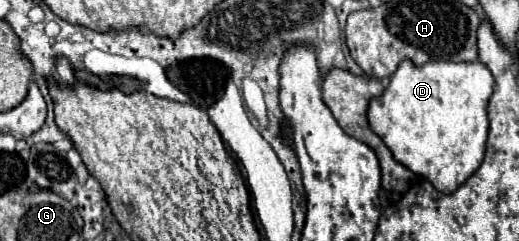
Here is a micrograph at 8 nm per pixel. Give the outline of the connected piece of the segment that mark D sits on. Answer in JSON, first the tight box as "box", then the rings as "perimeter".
{"box":[369,60,495,192],"perimeter":[[[403,60],[389,88],[369,104],[371,130],[387,144],[395,160],[427,178],[439,192],[455,192],[483,162],[489,118],[487,102],[495,78],[483,62],[427,62],[415,66]]]}

